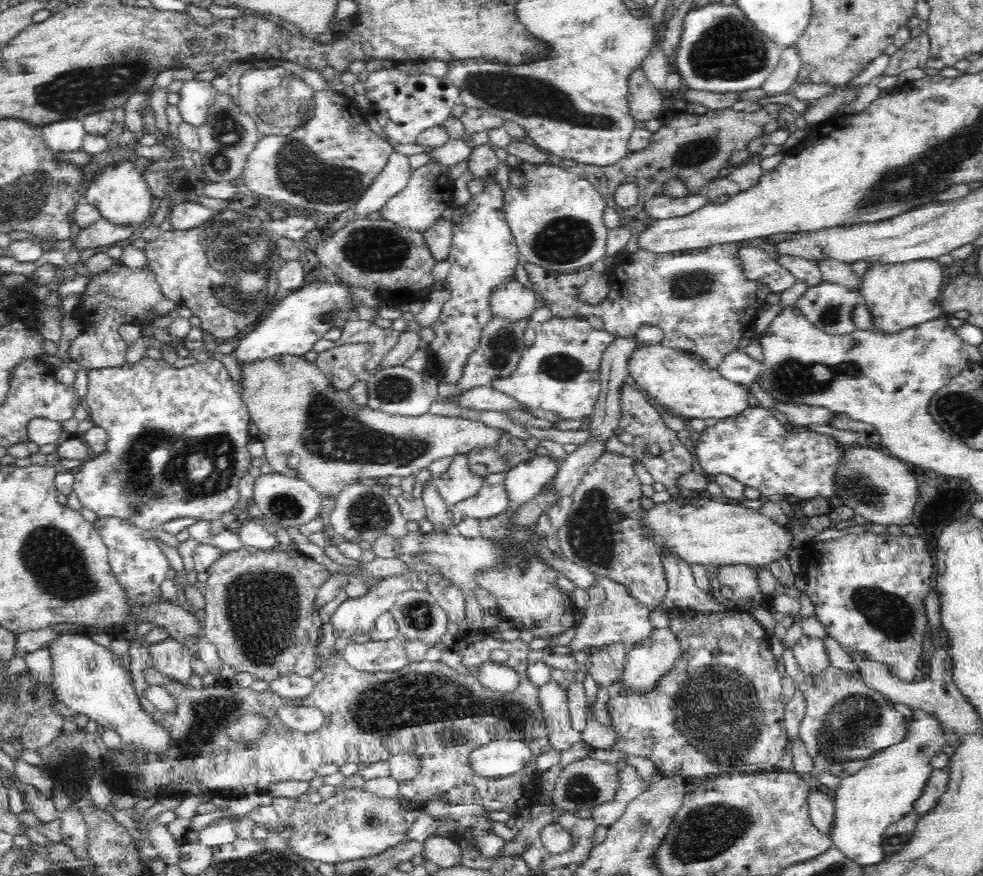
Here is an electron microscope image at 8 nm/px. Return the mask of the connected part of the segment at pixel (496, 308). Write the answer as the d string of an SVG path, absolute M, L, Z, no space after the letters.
M516 277L510 284L502 284L491 298L493 316L510 324L530 320L536 308L536 296Z

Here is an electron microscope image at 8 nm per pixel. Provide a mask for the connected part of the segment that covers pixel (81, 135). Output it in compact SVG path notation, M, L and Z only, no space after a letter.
M81 119L57 120L40 128L46 147L54 153L69 153L82 150L87 132Z

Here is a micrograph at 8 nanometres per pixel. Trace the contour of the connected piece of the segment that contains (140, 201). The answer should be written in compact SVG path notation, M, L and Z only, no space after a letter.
M131 161L104 168L100 176L91 181L84 196L84 202L94 207L105 222L113 226L134 226L136 228L148 220L152 199L152 193L143 178L143 173Z

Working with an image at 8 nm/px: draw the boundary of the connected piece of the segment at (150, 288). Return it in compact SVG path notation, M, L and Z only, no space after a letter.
M113 263L106 271L93 275L80 295L80 306L71 315L82 322L83 328L79 336L71 341L68 356L87 371L121 367L125 363L127 346L118 333L121 325L142 327L150 310L162 316L178 308L174 301L164 296L152 270L130 270L122 263Z

